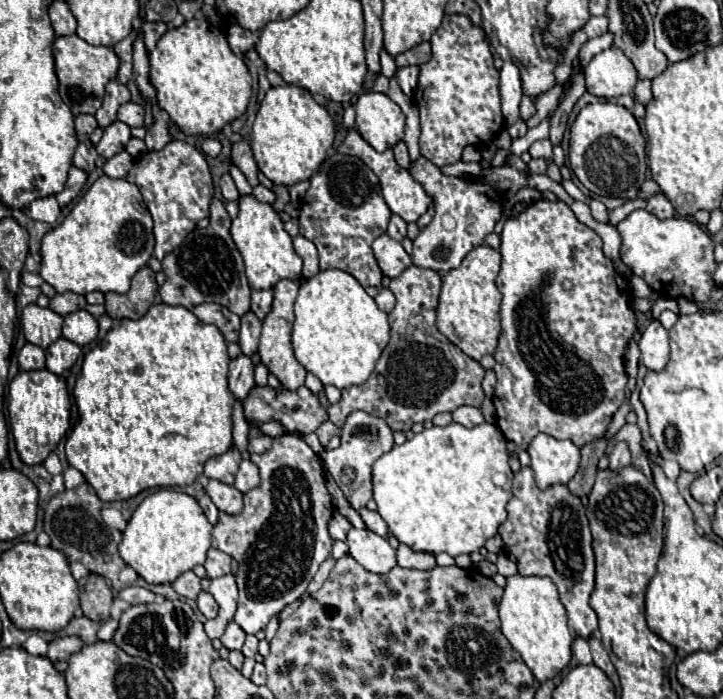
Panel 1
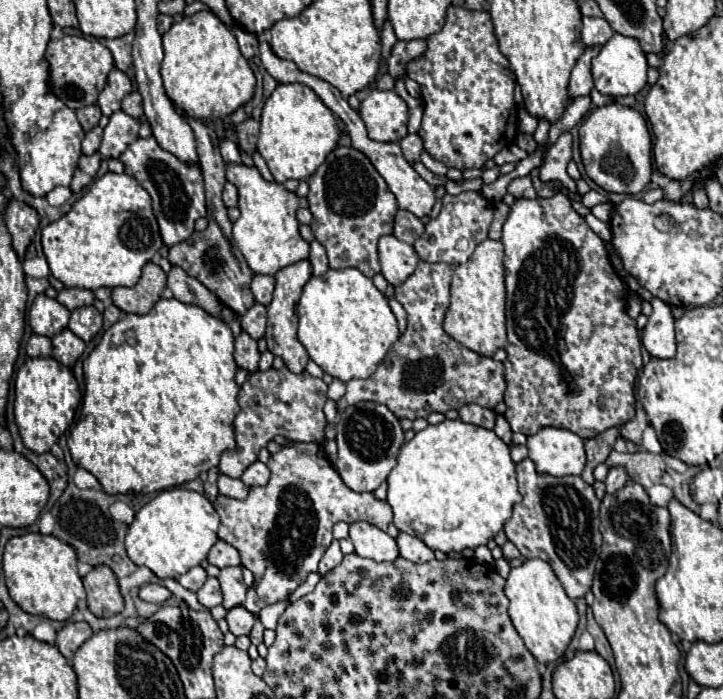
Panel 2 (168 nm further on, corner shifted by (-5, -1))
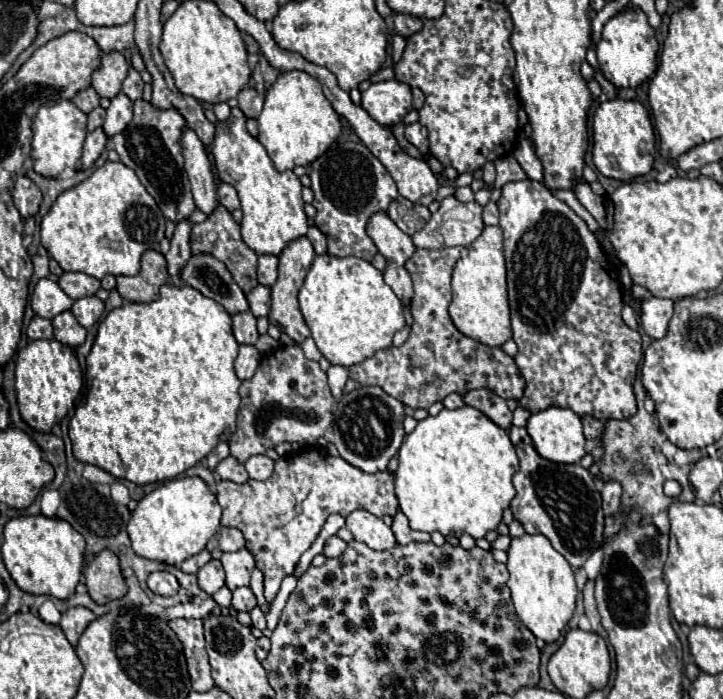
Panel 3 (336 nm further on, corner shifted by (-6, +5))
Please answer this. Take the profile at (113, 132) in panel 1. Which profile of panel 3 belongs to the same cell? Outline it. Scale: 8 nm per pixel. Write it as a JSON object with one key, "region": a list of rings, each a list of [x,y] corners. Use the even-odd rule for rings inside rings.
{"region":[[[119,92],[115,98],[111,98],[111,106],[107,108],[107,116],[103,122],[107,136],[115,136],[119,134],[119,130],[125,130],[127,122],[131,122],[131,116],[133,116],[133,102],[123,92]]]}

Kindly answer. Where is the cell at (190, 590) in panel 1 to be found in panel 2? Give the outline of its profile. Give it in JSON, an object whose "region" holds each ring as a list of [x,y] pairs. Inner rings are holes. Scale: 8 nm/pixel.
{"region":[[[196,566],[196,568],[192,568],[192,570],[188,570],[186,574],[182,574],[180,578],[178,578],[178,582],[186,588],[186,590],[190,590],[190,592],[198,592],[200,588],[202,588],[202,584],[206,582],[206,572],[204,572],[204,568],[202,566]]]}

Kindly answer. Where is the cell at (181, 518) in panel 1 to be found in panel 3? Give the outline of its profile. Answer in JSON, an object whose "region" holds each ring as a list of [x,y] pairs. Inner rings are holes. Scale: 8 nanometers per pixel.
{"region":[[[173,478],[143,496],[131,514],[127,532],[135,554],[179,566],[183,560],[199,554],[217,532],[221,506],[209,486],[199,478]]]}

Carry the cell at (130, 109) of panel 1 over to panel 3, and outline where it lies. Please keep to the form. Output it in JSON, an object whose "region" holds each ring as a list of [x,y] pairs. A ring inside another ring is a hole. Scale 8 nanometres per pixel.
{"region":[[[131,66],[127,78],[123,80],[123,92],[125,92],[131,100],[137,100],[137,98],[143,96],[143,86],[145,86],[145,82],[141,80],[141,74]]]}

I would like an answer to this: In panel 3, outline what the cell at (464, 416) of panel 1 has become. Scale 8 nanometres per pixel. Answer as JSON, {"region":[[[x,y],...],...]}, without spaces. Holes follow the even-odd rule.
{"region":[[[477,388],[477,390],[469,390],[463,396],[465,404],[477,408],[479,412],[483,412],[487,418],[491,418],[497,426],[501,426],[503,430],[507,430],[511,426],[513,420],[513,412],[507,408],[507,400],[497,396],[495,392],[491,392],[489,388]]]}

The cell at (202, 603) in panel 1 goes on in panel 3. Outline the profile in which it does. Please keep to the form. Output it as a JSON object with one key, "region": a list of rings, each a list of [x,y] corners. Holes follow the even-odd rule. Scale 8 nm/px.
{"region":[[[209,560],[199,572],[197,572],[197,578],[199,578],[199,586],[207,592],[207,594],[215,594],[221,586],[225,586],[225,572],[223,572],[223,566],[219,560]]]}

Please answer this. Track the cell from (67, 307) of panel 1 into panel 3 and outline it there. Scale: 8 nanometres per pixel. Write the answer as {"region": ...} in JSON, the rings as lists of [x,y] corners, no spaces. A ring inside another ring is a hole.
{"region":[[[63,272],[59,276],[59,286],[67,296],[77,300],[77,298],[85,298],[85,296],[95,294],[99,290],[101,282],[93,276],[83,274],[83,272]]]}

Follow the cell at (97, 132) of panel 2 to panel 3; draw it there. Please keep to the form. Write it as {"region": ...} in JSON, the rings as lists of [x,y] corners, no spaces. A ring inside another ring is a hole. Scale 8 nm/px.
{"region":[[[97,106],[97,108],[93,108],[93,110],[89,112],[89,122],[87,122],[87,130],[89,130],[89,132],[95,130],[95,128],[99,128],[99,126],[103,124],[103,114],[105,114],[105,110],[103,110],[101,106]]]}

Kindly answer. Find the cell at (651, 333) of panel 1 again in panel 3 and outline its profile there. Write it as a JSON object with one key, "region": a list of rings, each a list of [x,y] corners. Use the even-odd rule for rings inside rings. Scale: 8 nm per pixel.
{"region":[[[649,298],[641,302],[641,326],[647,336],[659,340],[667,334],[667,324],[673,316],[673,302],[667,298]]]}

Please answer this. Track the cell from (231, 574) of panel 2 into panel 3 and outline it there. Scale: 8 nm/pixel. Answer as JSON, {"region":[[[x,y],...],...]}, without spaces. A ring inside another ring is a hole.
{"region":[[[247,548],[237,552],[223,552],[221,564],[227,574],[225,584],[229,590],[235,590],[239,586],[249,586],[249,576],[251,570],[255,568],[255,558]]]}

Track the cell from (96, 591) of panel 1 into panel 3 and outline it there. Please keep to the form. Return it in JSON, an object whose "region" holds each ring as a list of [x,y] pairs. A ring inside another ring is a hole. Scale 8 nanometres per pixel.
{"region":[[[101,550],[83,572],[89,596],[97,604],[107,604],[109,600],[127,594],[127,584],[119,568],[119,558],[111,550]]]}

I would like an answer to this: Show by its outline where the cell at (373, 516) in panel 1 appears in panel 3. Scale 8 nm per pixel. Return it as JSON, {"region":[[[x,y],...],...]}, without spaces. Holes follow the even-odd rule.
{"region":[[[309,448],[299,454],[283,456],[275,462],[275,472],[271,474],[269,480],[257,482],[257,480],[247,480],[245,484],[235,484],[229,480],[219,480],[217,482],[217,500],[223,508],[221,524],[223,526],[233,526],[239,528],[247,540],[247,550],[253,552],[257,560],[257,568],[265,574],[265,600],[273,602],[273,598],[279,592],[281,580],[287,574],[293,574],[295,564],[299,562],[301,554],[313,544],[317,534],[321,532],[325,520],[329,514],[337,512],[341,516],[349,516],[357,508],[365,508],[367,512],[375,516],[393,516],[397,510],[397,496],[393,492],[395,476],[389,470],[377,472],[377,474],[365,474],[359,468],[347,464],[341,456],[333,458],[329,452],[319,450],[319,448]]]}

